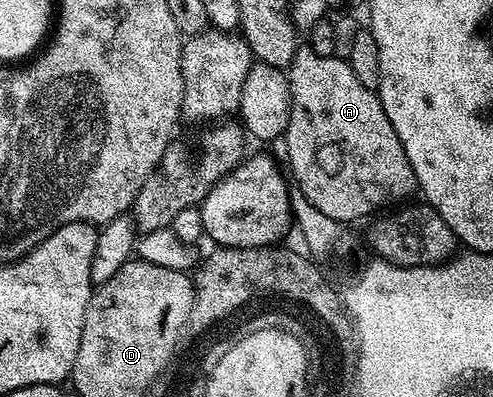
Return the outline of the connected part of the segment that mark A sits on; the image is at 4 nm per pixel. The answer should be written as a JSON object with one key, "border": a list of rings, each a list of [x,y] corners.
{"border":[[[301,45],[287,71],[292,107],[288,129],[283,136],[288,147],[285,159],[299,182],[296,183],[298,190],[324,216],[340,223],[355,221],[416,192],[414,170],[407,160],[398,134],[383,112],[381,99],[359,81],[348,60],[337,56],[319,57],[308,45]]]}

